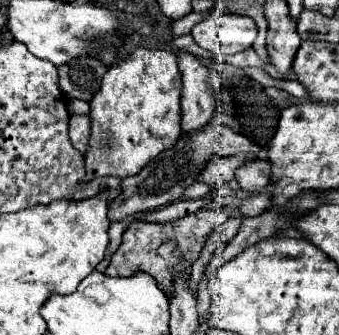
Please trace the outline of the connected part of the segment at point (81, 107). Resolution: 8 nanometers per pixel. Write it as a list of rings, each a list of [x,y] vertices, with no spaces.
[[[70,99],[68,101],[68,113],[70,115],[88,115],[90,105],[86,101],[80,101],[80,99]]]

